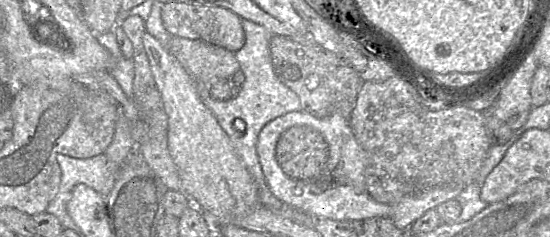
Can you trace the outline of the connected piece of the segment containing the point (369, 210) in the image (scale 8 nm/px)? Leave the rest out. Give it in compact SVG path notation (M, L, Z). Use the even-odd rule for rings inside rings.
M300 110L289 112L267 123L257 140L257 153L272 194L286 205L311 214L315 218L356 221L390 217L392 205L377 202L366 187L366 155L351 128L349 118L334 113L324 118Z

